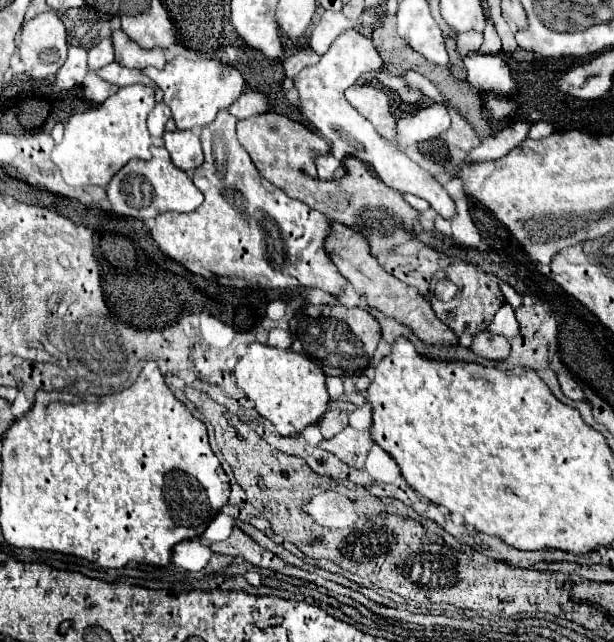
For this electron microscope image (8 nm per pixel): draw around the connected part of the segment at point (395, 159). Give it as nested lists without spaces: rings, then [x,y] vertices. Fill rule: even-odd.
[[[349,30],[343,32],[333,46],[329,48],[329,52],[325,56],[321,56],[321,60],[317,64],[305,66],[295,78],[293,78],[293,86],[299,92],[299,108],[301,112],[307,116],[307,120],[315,126],[315,130],[327,140],[329,144],[329,152],[343,160],[345,156],[355,156],[361,162],[369,164],[377,176],[391,188],[409,194],[415,194],[423,200],[427,200],[431,204],[431,208],[437,210],[439,216],[443,218],[451,218],[453,216],[453,200],[449,198],[449,194],[445,192],[445,188],[435,182],[435,178],[425,172],[423,168],[419,168],[419,164],[415,164],[413,160],[409,160],[407,154],[403,154],[401,150],[397,150],[395,146],[387,144],[371,126],[371,122],[367,122],[367,118],[363,118],[355,108],[349,106],[349,102],[345,100],[343,92],[355,84],[355,80],[371,70],[383,68],[385,62],[381,60],[381,56],[375,52],[375,46],[371,39],[361,35],[357,30]]]

